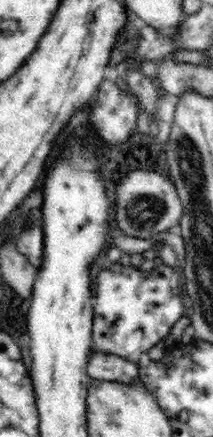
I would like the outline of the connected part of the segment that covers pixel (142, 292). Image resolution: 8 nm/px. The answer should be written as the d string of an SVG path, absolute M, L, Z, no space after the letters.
M119 262L107 265L97 276L93 302L92 352L114 354L139 364L147 351L168 337L174 323L185 316L177 272L168 265L134 268Z

